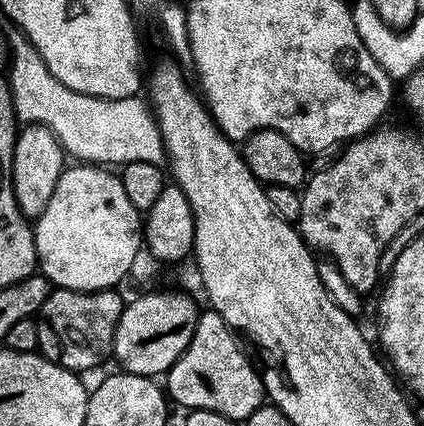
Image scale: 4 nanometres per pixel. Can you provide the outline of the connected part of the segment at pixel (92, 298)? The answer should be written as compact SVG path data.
M113 288L90 291L50 289L40 313L45 314L46 324L61 341L62 354L59 355L59 361L63 368L86 372L85 370L93 370L113 358L113 341L123 309L123 301L117 292Z

